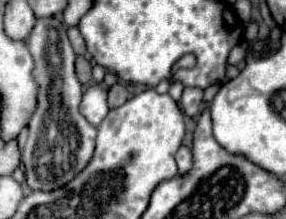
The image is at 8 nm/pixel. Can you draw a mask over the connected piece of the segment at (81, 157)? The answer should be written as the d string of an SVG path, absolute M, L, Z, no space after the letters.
M39 18L27 46L35 58L33 78L39 92L37 108L31 116L29 136L23 148L25 176L31 190L55 190L87 166L87 160L91 160L91 152L95 150L97 128L87 124L87 120L79 114L83 86L75 76L75 52L69 44L65 26L53 18Z

